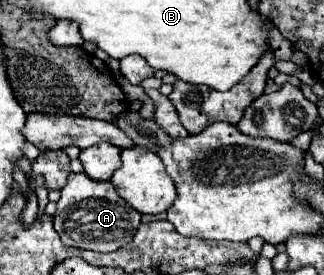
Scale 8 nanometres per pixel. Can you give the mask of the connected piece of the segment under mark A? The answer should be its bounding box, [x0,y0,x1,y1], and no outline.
[52,172,140,252]

